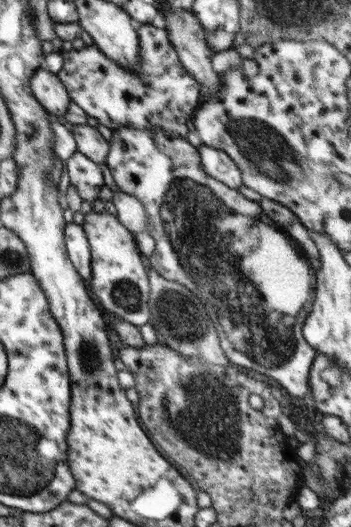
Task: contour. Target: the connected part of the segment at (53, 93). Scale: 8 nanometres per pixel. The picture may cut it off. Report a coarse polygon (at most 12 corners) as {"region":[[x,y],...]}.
{"region":[[56,74],[31,77],[33,96],[48,113],[64,116],[72,100]]}

